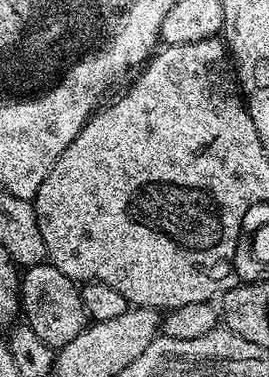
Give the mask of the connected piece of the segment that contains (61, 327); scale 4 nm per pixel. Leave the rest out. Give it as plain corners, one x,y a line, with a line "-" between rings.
47,261
29,266
23,271
20,280
20,308
23,321
34,328
34,336
53,348
70,344
70,340
82,333
90,322
82,304
80,286

